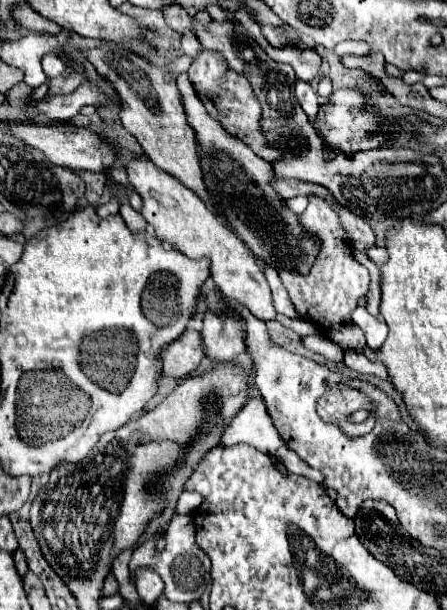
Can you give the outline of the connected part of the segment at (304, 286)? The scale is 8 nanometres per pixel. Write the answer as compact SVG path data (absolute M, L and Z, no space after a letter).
M310 194L308 208L298 216L298 222L308 234L318 240L318 256L308 276L300 274L298 270L288 270L284 266L278 268L278 276L288 290L294 308L304 320L312 322L316 328L322 326L324 336L328 336L332 330L354 326L350 314L354 312L358 298L368 294L370 274L356 258L352 258L352 238L342 226L336 206L326 198Z

